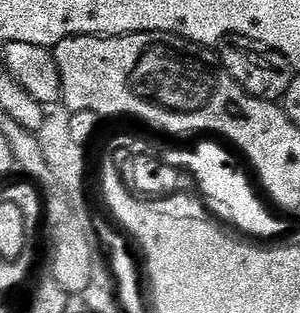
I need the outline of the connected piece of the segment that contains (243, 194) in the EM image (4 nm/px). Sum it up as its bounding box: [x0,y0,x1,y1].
[178,142,279,235]

